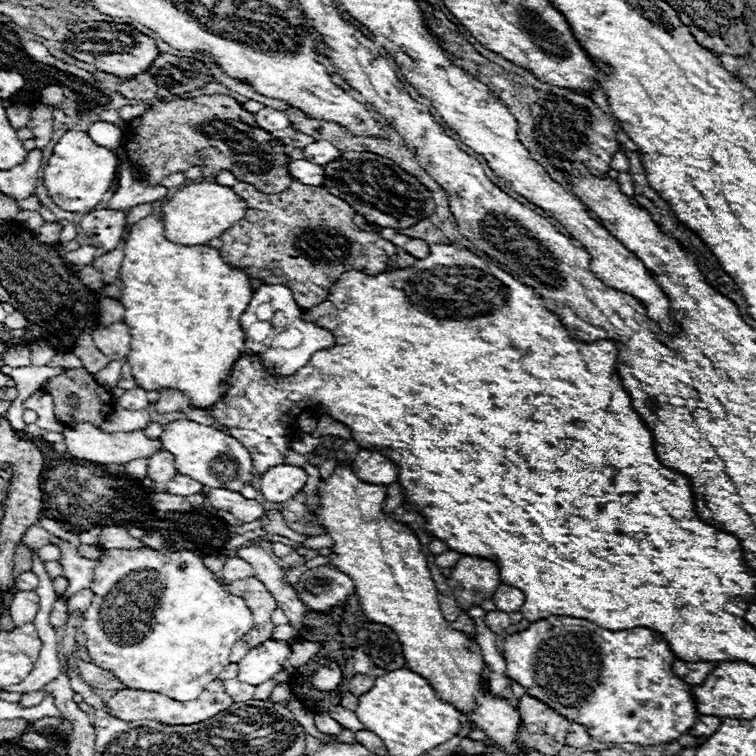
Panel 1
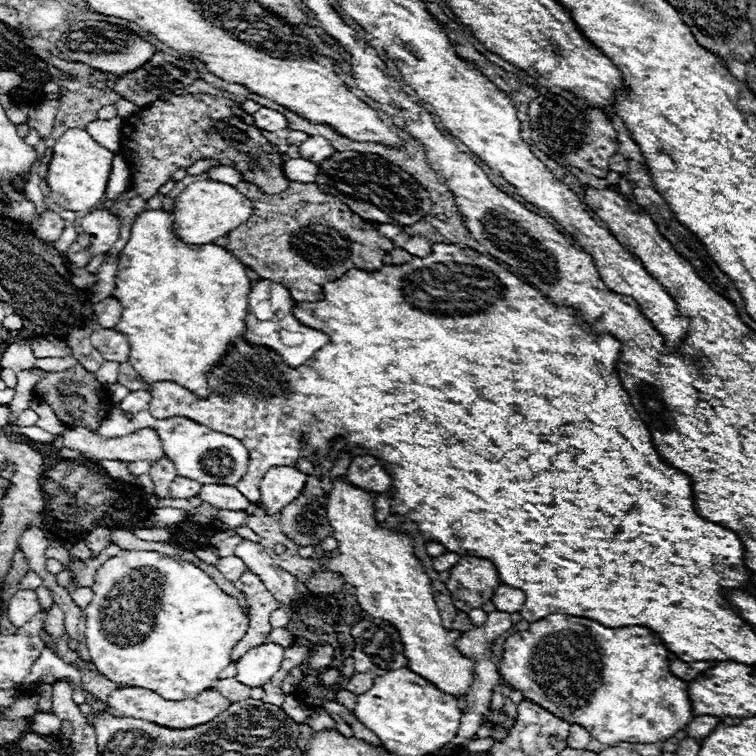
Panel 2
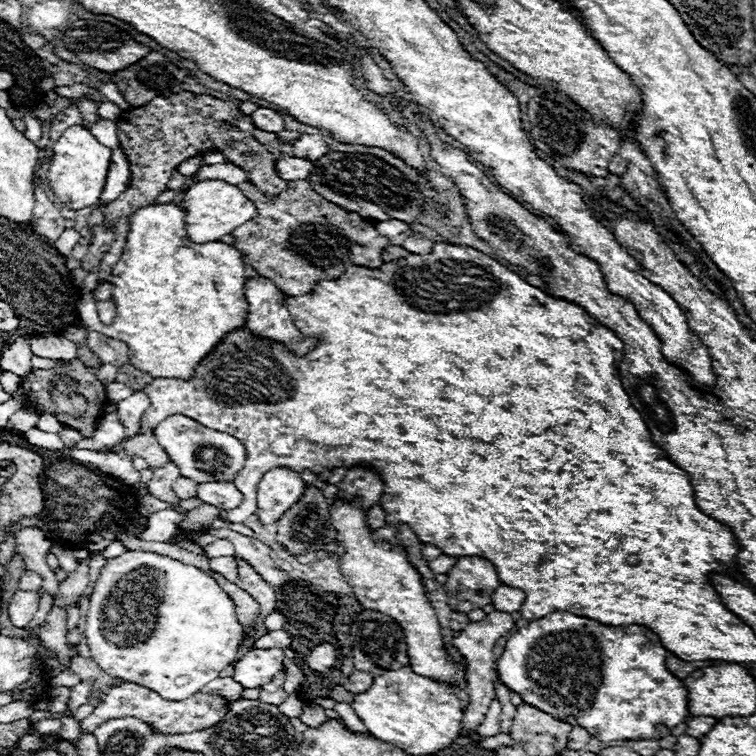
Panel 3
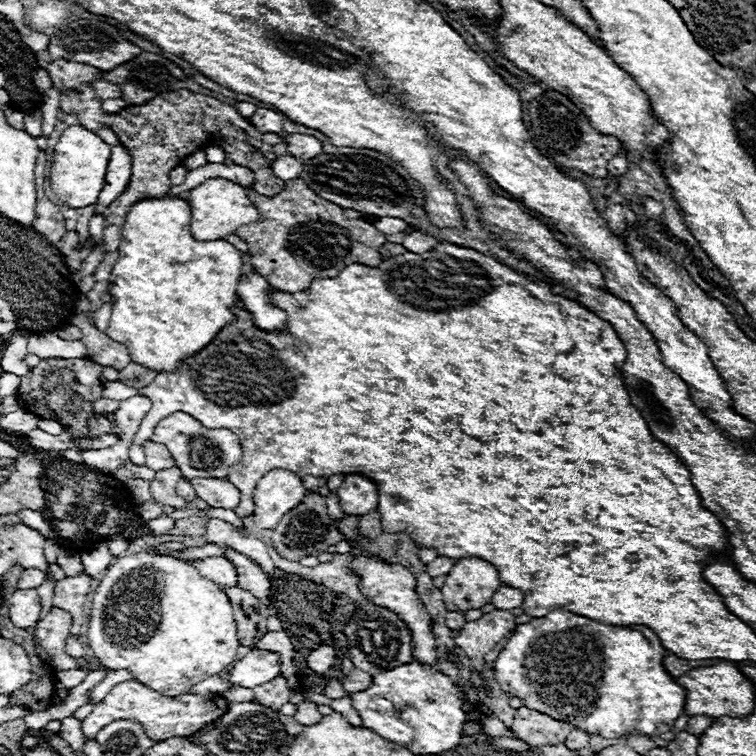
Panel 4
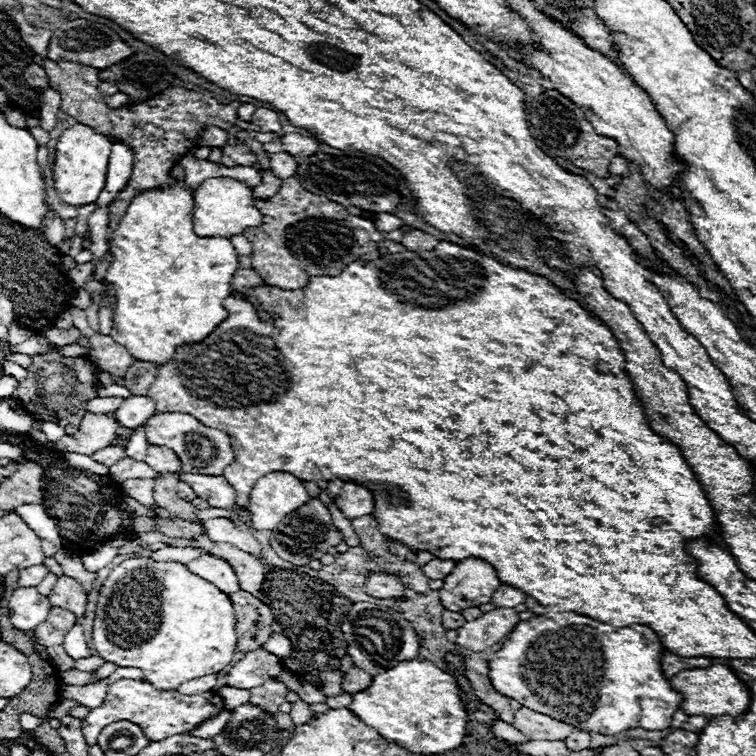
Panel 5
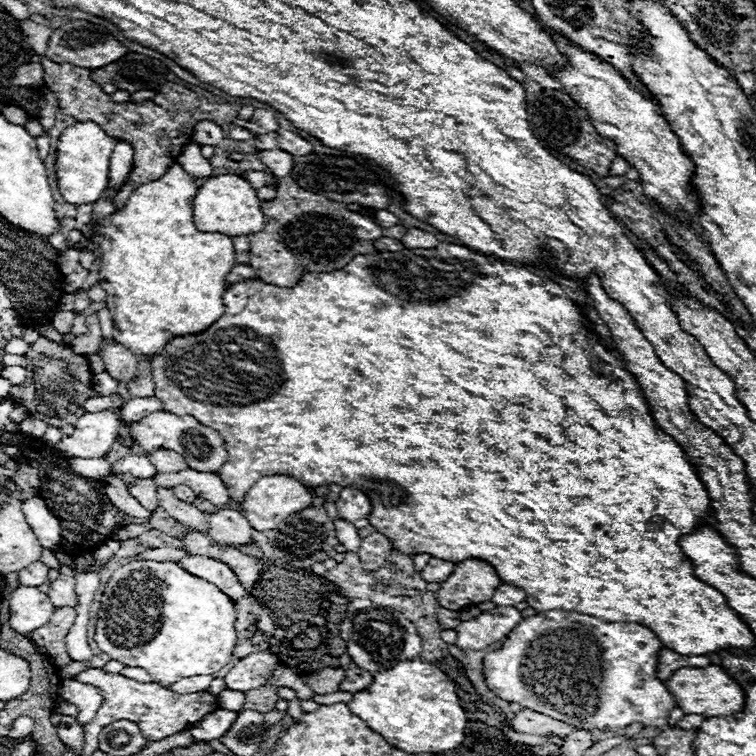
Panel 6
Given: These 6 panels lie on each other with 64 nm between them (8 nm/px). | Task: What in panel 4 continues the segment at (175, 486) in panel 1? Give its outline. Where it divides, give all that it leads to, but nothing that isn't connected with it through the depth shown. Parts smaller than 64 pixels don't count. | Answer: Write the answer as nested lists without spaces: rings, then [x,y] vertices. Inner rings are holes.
[[[182,478],[182,480],[176,484],[176,492],[178,492],[178,496],[182,496],[186,502],[190,502],[190,500],[196,498],[196,492],[194,492],[192,484],[190,484],[186,478]]]

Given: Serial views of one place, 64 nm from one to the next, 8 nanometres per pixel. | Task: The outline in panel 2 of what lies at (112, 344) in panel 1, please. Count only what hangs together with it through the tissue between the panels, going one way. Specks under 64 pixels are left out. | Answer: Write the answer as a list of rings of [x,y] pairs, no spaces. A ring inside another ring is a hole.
[[[102,328],[92,332],[92,346],[104,356],[104,360],[112,360],[112,362],[128,362],[128,352],[130,352],[130,344],[128,338],[118,332],[118,330],[110,330],[110,328]]]

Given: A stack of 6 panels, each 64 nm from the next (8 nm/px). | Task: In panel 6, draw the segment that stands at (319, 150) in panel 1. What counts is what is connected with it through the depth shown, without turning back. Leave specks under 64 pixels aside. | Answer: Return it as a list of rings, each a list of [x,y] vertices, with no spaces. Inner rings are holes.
[[[278,130],[278,144],[284,152],[292,154],[292,156],[306,156],[312,152],[312,144],[308,140],[304,140],[302,136],[294,134],[294,132],[288,132],[288,130]]]

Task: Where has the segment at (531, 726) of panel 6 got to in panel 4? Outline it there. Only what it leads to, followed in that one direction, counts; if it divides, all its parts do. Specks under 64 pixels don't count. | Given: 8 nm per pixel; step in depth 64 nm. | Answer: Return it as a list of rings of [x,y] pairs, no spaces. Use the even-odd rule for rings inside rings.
[[[520,706],[516,710],[512,732],[518,740],[530,744],[530,746],[544,746],[544,744],[562,744],[566,736],[574,730],[572,724],[554,720],[538,710]]]

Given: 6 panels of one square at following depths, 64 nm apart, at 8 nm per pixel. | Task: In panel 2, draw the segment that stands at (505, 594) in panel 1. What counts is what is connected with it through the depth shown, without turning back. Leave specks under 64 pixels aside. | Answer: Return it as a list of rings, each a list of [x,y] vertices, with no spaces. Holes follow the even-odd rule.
[[[500,584],[494,592],[494,598],[492,598],[496,610],[500,612],[520,612],[522,604],[524,604],[524,592],[518,590],[518,588],[510,588],[506,584]]]

